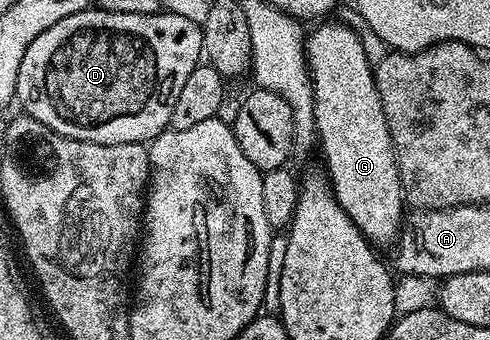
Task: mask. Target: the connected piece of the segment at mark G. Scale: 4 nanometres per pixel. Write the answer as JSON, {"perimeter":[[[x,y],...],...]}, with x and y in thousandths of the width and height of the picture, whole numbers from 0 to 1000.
{"perimeter":[[[663,59],[649,88],[629,91],[622,118],[622,162],[629,171],[633,235],[639,238],[643,306],[643,365],[651,453],[663,462],[661,497],[667,503],[680,571],[692,588],[700,624],[737,674],[737,688],[755,718],[786,724],[808,703],[820,662],[822,562],[810,491],[810,450],[790,376],[790,341],[782,341],[782,306],[773,294],[769,250],[761,232],[763,197],[741,153],[737,106],[694,59]]]}

